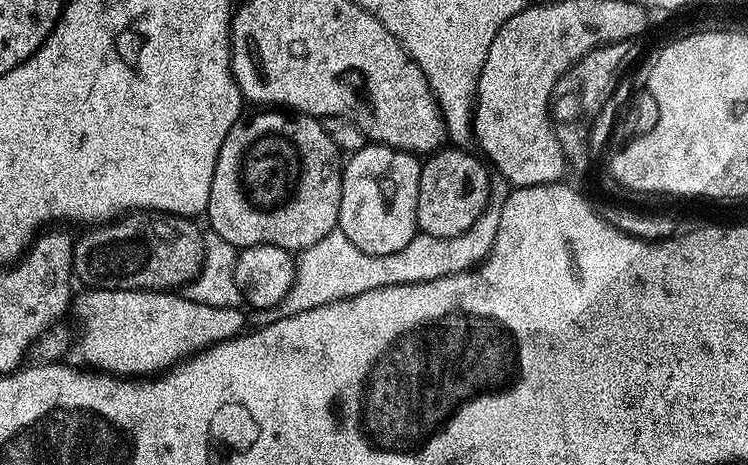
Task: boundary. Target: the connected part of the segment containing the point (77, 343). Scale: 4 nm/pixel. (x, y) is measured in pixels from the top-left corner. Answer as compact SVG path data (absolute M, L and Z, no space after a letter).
M92 286L89 292L75 297L74 312L80 319L80 337L75 337L70 348L70 356L77 365L99 370L104 374L121 374L123 377L150 374L154 368L163 369L179 361L187 352L203 350L217 340L228 340L245 331L241 309L215 308L189 299L187 295L172 290L145 290L127 286Z

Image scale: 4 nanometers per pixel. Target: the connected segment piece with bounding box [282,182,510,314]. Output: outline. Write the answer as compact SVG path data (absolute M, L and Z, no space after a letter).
M493 183L488 208L480 215L478 222L474 222L474 226L470 226L470 230L466 230L454 238L434 238L430 234L420 232L410 242L406 242L406 246L402 246L402 250L398 250L394 254L382 254L381 256L366 254L362 250L358 250L358 246L354 246L354 242L350 242L350 238L346 238L346 234L342 234L339 230L326 234L326 238L322 238L322 242L314 242L314 246L303 249L295 257L296 277L291 290L284 299L283 311L291 314L314 310L323 304L332 304L335 300L345 300L351 296L366 294L366 290L394 286L398 284L400 270L404 272L404 264L408 268L408 272L404 276L408 278L410 270L414 270L414 264L418 264L418 260L420 262L438 262L438 252L442 248L448 250L448 254L452 252L452 256L456 256L456 258L460 258L460 256L468 258L468 246L478 246L478 244L482 246L484 240L488 238L490 230L494 228L494 224L498 224L500 221L500 208L509 191L507 183Z

